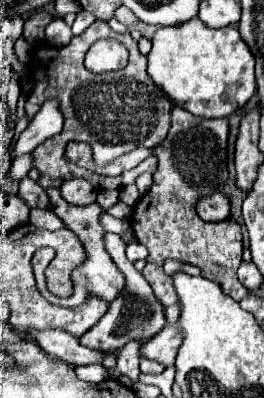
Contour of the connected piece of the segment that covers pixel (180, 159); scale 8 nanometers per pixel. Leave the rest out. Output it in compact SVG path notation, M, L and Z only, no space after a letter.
M172 107L172 127L160 151L154 149L134 149L126 155L116 157L104 167L98 167L92 159L92 147L88 143L72 143L68 145L68 159L86 169L120 169L120 171L96 171L100 175L120 175L140 161L144 161L150 153L158 157L158 169L154 171L154 183L150 191L140 197L132 213L132 231L138 243L146 245L148 259L144 267L144 277L152 285L156 297L162 305L176 305L178 295L174 283L168 283L168 275L162 271L166 259L178 259L182 263L190 263L200 267L200 275L218 283L222 293L232 297L234 301L242 301L248 295L248 289L238 281L236 271L242 261L242 231L239 223L229 218L220 223L206 223L196 215L196 201L202 195L214 193L228 179L226 171L226 139L228 139L228 121L226 119L200 119L192 117L192 113Z

